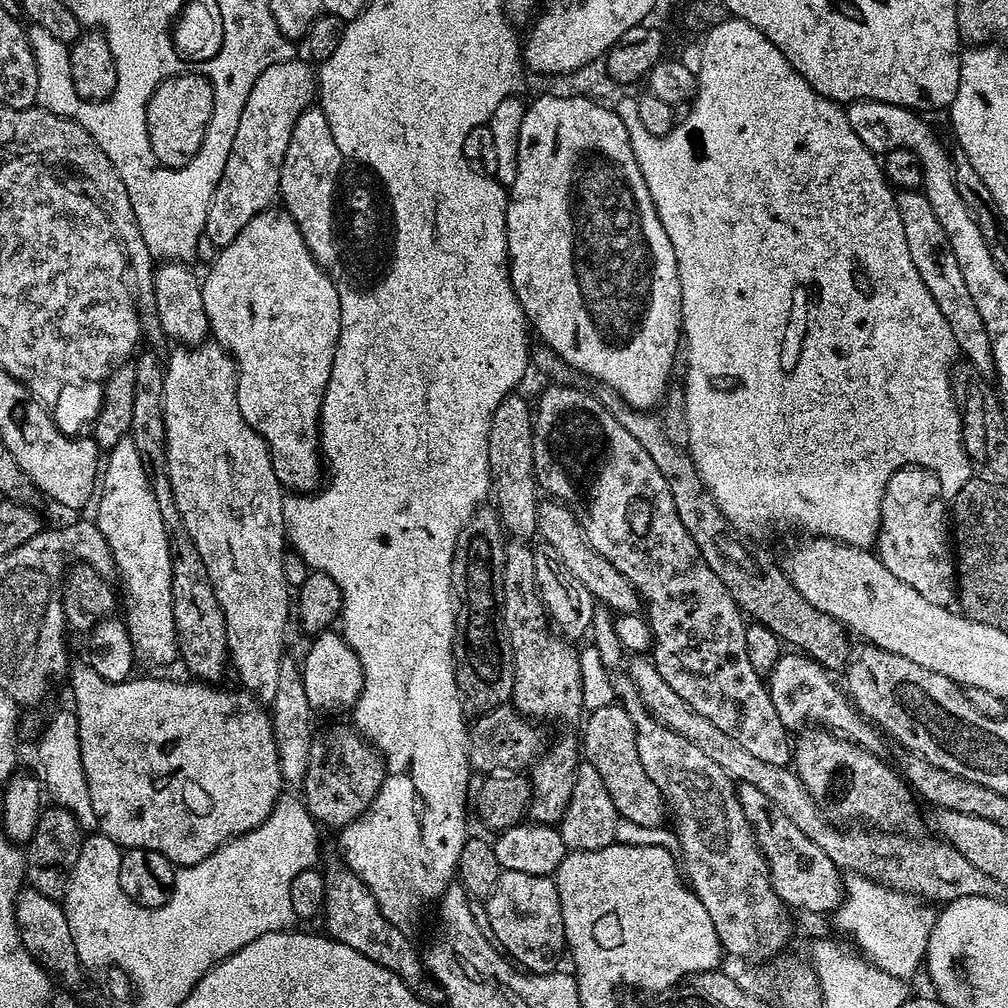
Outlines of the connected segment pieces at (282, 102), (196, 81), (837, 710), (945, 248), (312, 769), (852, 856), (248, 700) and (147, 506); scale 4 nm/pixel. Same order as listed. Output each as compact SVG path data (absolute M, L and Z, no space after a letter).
M280 58L269 63L268 68L258 74L258 82L254 82L254 90L250 90L246 106L242 106L234 146L230 146L222 178L218 178L218 186L210 198L210 210L206 210L203 239L207 243L209 240L213 249L219 250L234 242L242 226L246 226L246 222L259 212L273 207L277 199L282 158L286 154L286 146L290 146L294 122L298 122L300 115L313 107L318 96L317 73L311 63L301 60Z
M184 73L164 79L149 98L146 112L151 152L168 168L184 168L196 156L213 114L213 88L203 73Z
M788 650L781 654L774 670L766 677L766 687L774 702L774 710L778 710L778 718L782 718L784 727L789 730L819 726L837 736L843 736L859 748L879 753L884 740L879 736L881 733L877 725L865 719L846 695L845 689L836 688L835 682L828 676L831 676L829 669L823 668L799 650Z
M920 190L897 191L894 202L900 211L900 228L906 234L908 260L914 262L916 276L922 278L924 289L930 290L930 298L938 302L940 316L946 318L948 334L955 351L960 351L964 355L961 357L976 367L980 376L995 377L994 350L990 346L990 334L986 334L986 322L982 322L978 306L974 306L974 298L966 286L966 278L962 278L958 258L954 258L954 250L950 250L950 238L946 230L942 230L938 214L934 214L934 206L930 206L927 196Z
M347 723L336 724L312 737L310 762L302 785L302 799L317 825L333 824L343 830L372 805L384 781L384 757Z
M633 655L627 664L628 679L636 687L644 707L657 720L694 742L694 746L698 746L702 754L714 758L714 762L718 762L718 766L722 766L722 770L726 770L726 774L733 781L762 790L762 794L766 794L766 798L770 798L770 802L774 802L774 806L778 806L778 810L782 810L782 814L786 814L790 822L794 822L794 826L798 826L798 830L802 830L802 834L806 834L806 838L810 838L810 842L814 842L814 846L818 846L818 850L822 850L822 854L826 854L826 858L830 858L830 862L834 862L845 873L865 876L886 888L895 888L898 892L907 892L928 902L997 895L996 880L982 874L982 870L978 870L974 862L966 862L966 858L962 858L962 854L958 854L958 850L954 850L950 844L937 842L935 839L911 840L910 837L903 836L903 831L900 830L869 830L864 826L843 828L833 824L824 817L824 813L791 767L770 766L770 762L754 758L754 754L750 754L750 750L746 750L739 742L734 742L730 734L718 730L718 726L714 726L710 718L702 718L702 714L698 714L690 705L682 702L682 698L678 698L674 690L670 690L666 678L658 674L656 665L647 655Z
M83 659L71 661L70 680L71 676L72 696L76 699L74 711L78 722L82 770L86 786L90 790L90 802L94 806L96 823L99 831L107 839L120 845L121 849L158 850L158 854L162 854L174 865L197 864L202 862L202 858L214 854L227 840L258 827L272 812L272 808L282 795L278 750L269 709L255 696L243 690L227 692L224 686L213 686L203 682L183 684L180 680L136 680L137 678L129 678L122 682L106 682L106 678L94 674L94 670Z
M125 438L107 453L95 504L94 522L110 546L116 572L124 583L122 608L128 611L126 623L136 655L141 661L156 664L163 660L168 664L174 656L170 546L154 490L148 481L148 471L132 439Z

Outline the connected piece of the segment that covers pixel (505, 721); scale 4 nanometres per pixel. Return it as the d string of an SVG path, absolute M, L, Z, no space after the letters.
M501 706L481 712L468 729L468 763L480 774L507 774L527 769L541 755L542 743L536 733L537 725L512 706Z

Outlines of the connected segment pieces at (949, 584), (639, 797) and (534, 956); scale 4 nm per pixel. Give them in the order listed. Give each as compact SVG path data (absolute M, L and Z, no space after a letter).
M909 466L891 476L880 504L876 553L890 574L917 590L926 601L944 607L953 603L958 577L948 504L940 480L929 470Z
M613 702L602 706L601 709L589 711L583 724L583 759L592 764L594 770L598 770L598 774L602 774L602 782L606 782L606 790L610 790L610 798L620 819L646 827L661 827L665 823L663 820L666 820L664 796L658 790L658 786L650 782L642 766L642 758L638 756L636 727L627 710L619 703Z
M501 871L493 892L487 896L491 929L502 942L504 952L521 969L533 974L557 971L560 955L566 952L562 906L552 876L535 876Z

